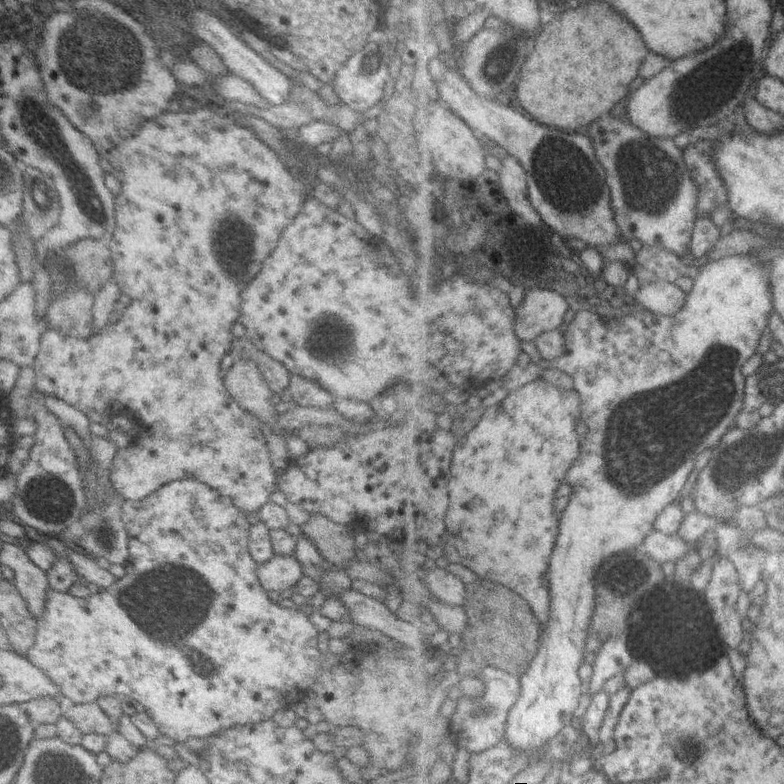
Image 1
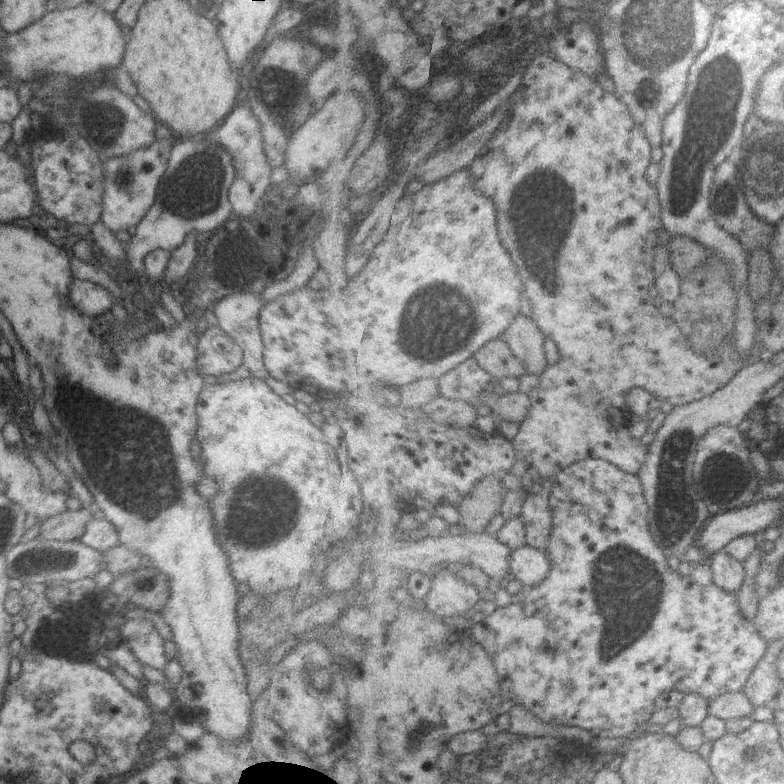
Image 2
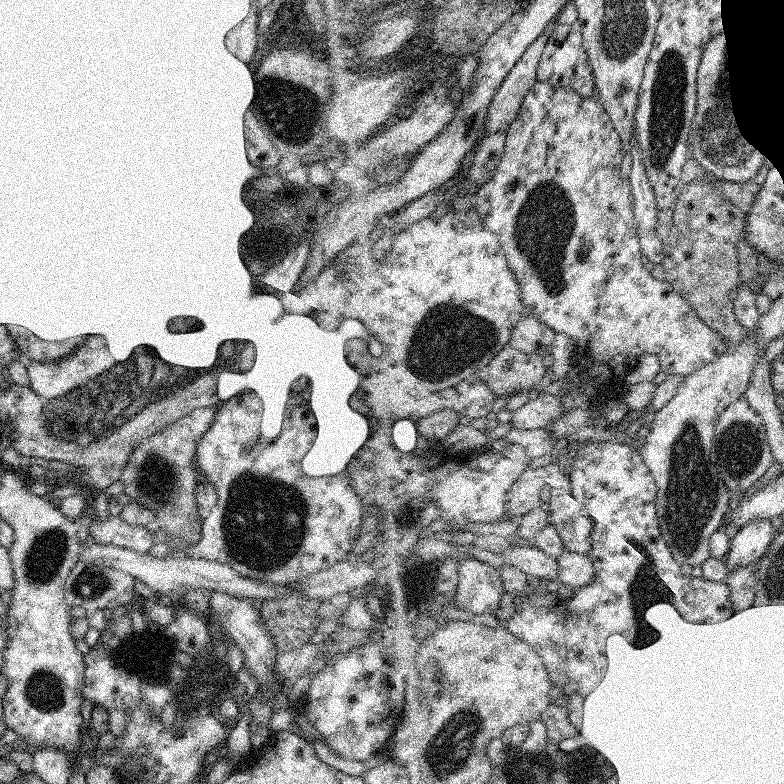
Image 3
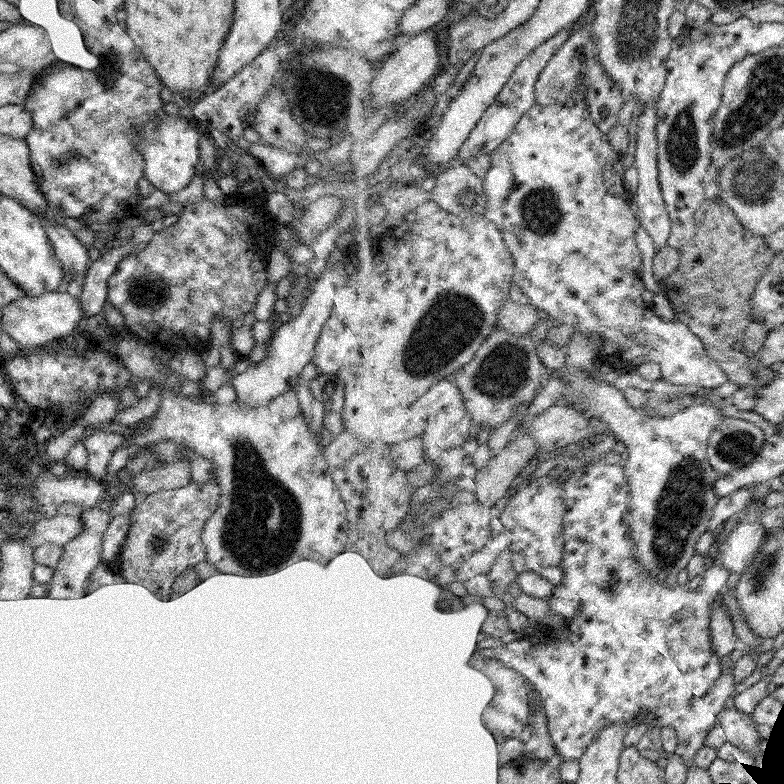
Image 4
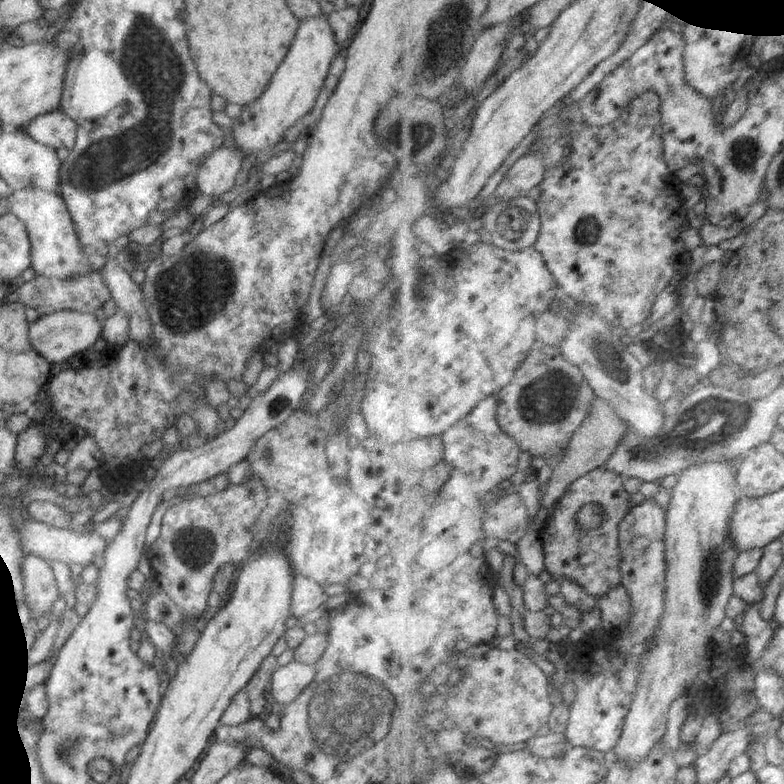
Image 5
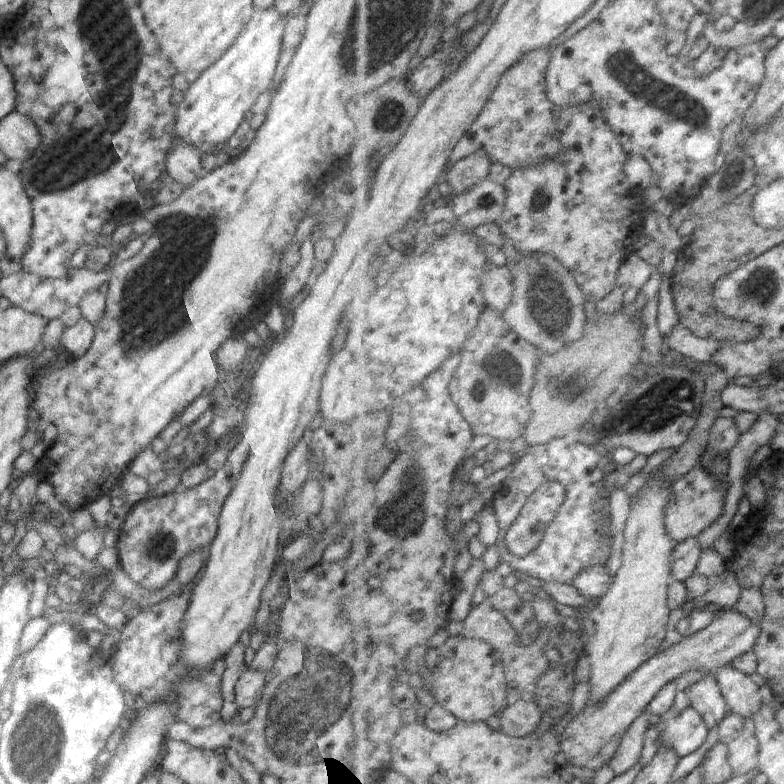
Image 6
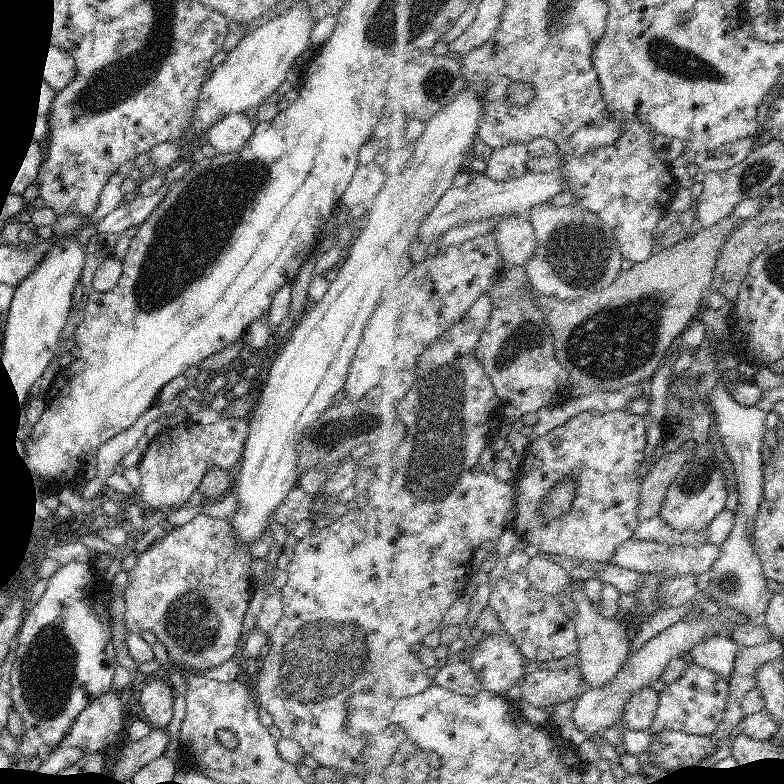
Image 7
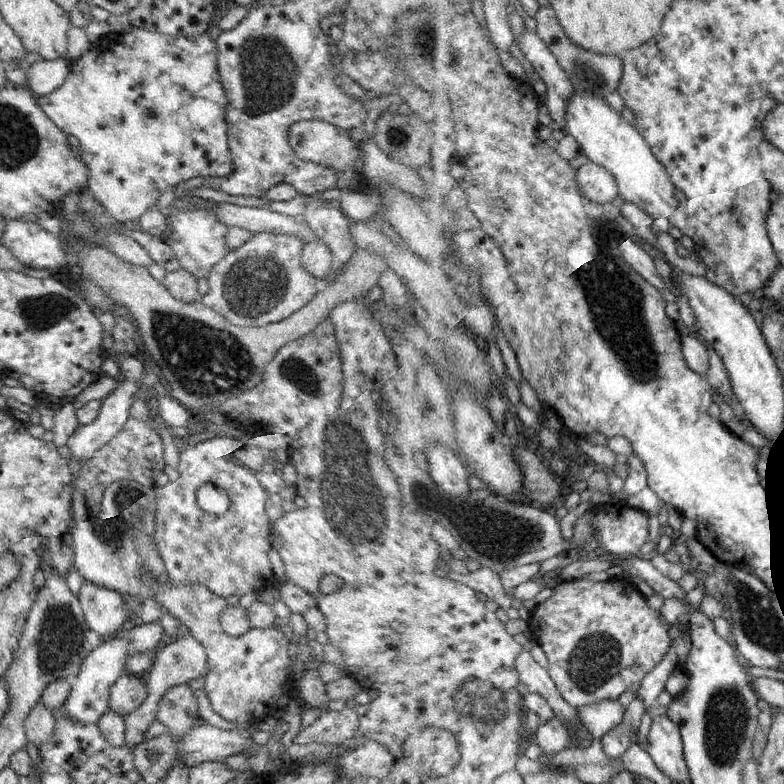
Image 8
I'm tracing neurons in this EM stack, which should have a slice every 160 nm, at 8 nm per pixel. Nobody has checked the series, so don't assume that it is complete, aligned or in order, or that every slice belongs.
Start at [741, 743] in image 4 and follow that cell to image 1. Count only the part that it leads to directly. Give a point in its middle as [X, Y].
[87, 719]

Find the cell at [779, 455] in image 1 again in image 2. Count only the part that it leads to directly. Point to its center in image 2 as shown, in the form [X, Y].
[22, 483]

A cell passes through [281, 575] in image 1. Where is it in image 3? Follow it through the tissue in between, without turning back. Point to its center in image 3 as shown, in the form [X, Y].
[576, 570]

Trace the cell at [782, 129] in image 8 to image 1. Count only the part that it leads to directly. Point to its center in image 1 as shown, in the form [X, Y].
[771, 93]

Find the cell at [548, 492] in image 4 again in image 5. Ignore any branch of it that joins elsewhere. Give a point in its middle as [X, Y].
[595, 560]

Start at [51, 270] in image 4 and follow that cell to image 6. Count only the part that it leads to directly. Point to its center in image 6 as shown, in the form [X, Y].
[0, 193]

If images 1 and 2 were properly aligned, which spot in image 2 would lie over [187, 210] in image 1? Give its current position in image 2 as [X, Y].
[589, 189]

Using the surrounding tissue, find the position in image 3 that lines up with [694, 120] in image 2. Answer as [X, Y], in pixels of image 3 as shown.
[656, 108]

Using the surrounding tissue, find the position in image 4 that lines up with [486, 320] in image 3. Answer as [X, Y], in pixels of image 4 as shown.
[482, 303]

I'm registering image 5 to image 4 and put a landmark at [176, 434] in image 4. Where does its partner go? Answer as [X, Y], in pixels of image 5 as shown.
[200, 444]

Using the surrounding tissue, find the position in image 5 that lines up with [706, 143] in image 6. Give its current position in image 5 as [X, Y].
[751, 169]

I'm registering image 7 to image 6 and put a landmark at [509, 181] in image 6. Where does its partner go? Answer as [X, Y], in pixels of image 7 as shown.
[546, 149]

